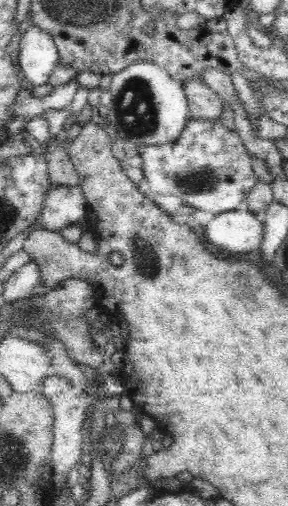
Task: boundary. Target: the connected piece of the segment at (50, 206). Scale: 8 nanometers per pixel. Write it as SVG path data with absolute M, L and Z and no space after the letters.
M79 185L52 186L39 215L42 228L60 234L69 226L77 226L79 219L86 216L87 206Z

